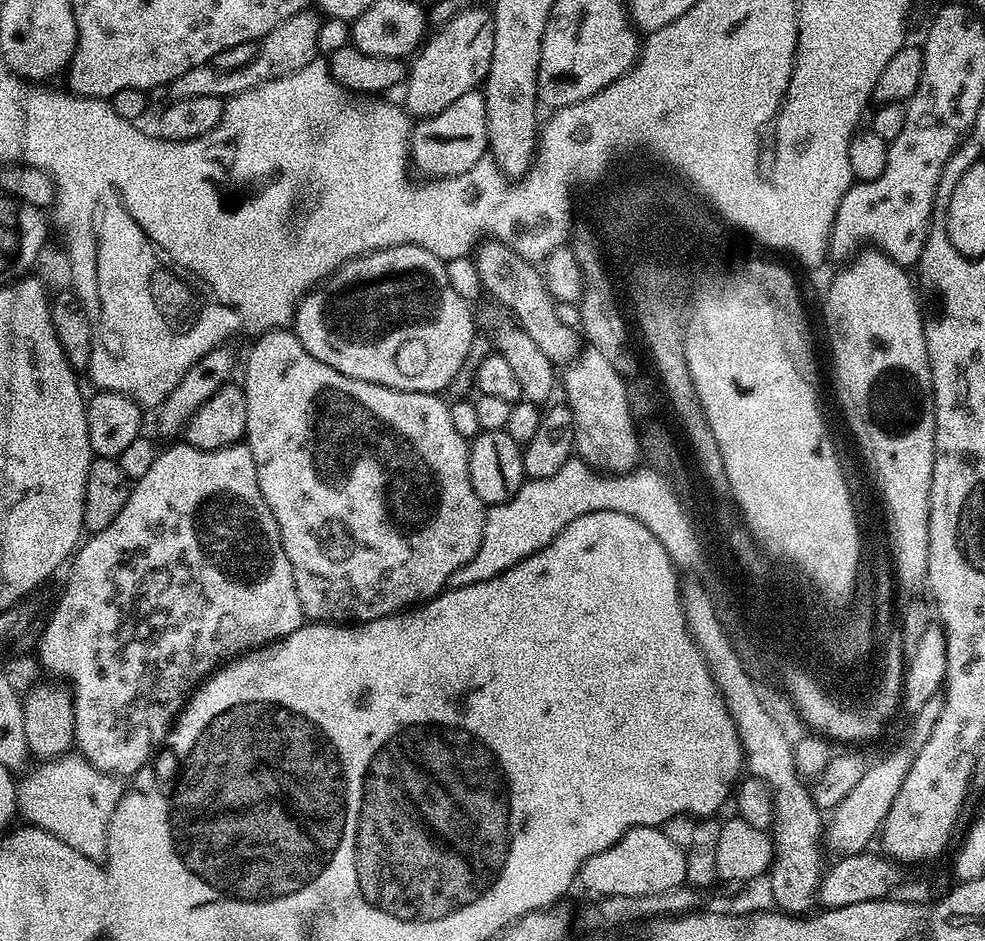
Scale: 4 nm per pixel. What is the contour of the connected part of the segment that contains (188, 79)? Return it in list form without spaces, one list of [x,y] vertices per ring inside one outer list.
[[[315,11],[313,12],[299,12],[294,14],[294,18],[286,18],[282,26],[274,26],[274,30],[270,30],[270,34],[266,34],[264,39],[259,41],[256,57],[243,68],[225,68],[207,63],[194,66],[194,70],[186,70],[186,74],[178,74],[178,78],[174,78],[166,86],[167,99],[174,101],[209,96],[227,102],[238,94],[246,94],[246,90],[256,88],[263,81],[277,80],[286,74],[302,70],[302,66],[306,66],[318,56],[318,34],[322,20]]]

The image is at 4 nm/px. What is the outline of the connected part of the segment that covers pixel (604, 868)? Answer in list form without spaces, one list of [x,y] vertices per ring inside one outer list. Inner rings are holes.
[[[631,828],[614,846],[586,858],[580,867],[579,887],[593,892],[593,897],[606,896],[641,896],[642,894],[662,894],[662,890],[674,890],[686,881],[685,849],[674,846],[670,838],[660,828]]]

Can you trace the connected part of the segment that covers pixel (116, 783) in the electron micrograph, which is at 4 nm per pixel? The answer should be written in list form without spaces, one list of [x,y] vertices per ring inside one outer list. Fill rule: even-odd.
[[[79,754],[58,756],[35,765],[37,768],[16,790],[16,807],[29,825],[62,838],[66,846],[78,850],[86,858],[100,862],[108,851],[110,818],[124,793],[124,786],[117,777],[100,772]]]

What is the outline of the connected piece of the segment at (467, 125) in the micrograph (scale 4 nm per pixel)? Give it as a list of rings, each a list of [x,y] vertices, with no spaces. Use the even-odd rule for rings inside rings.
[[[473,90],[450,102],[437,116],[425,116],[412,129],[410,160],[424,178],[466,174],[488,152],[486,102],[483,91]]]

